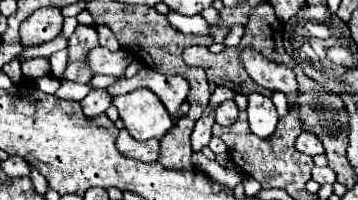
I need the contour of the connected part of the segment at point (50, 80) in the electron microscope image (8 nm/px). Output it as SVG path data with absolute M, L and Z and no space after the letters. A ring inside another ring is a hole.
M45 76L45 78L37 78L37 80L35 80L35 86L37 86L41 92L45 92L45 94L55 94L57 88L61 86L61 80L57 80L57 78L53 78L53 76Z

